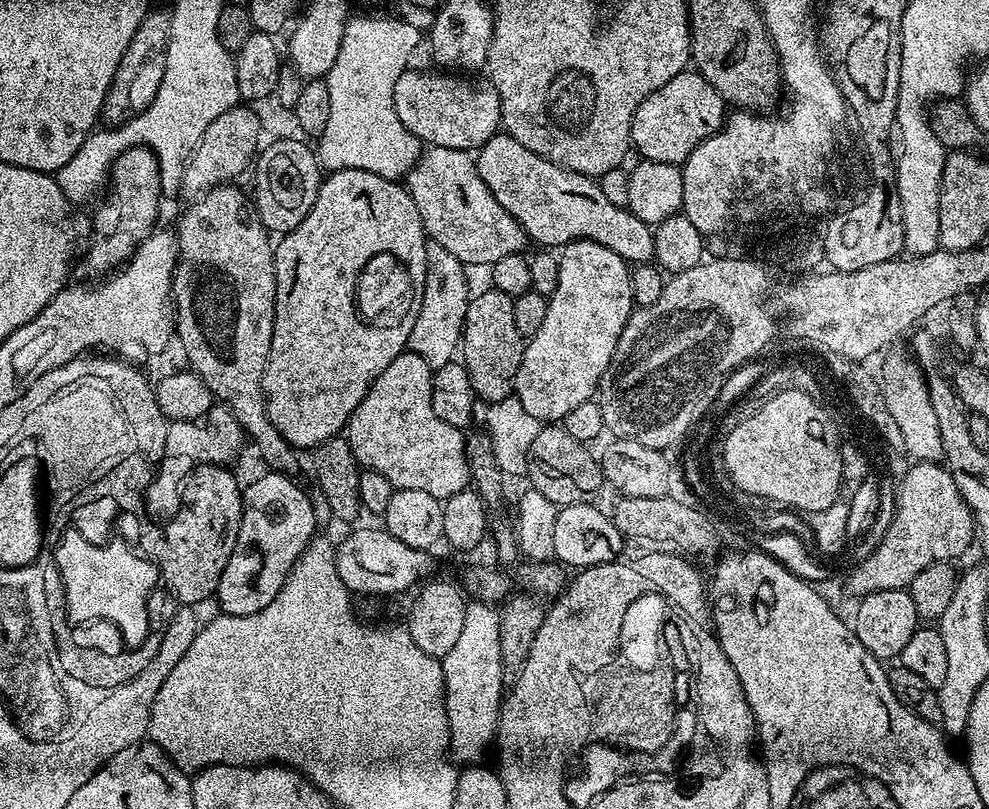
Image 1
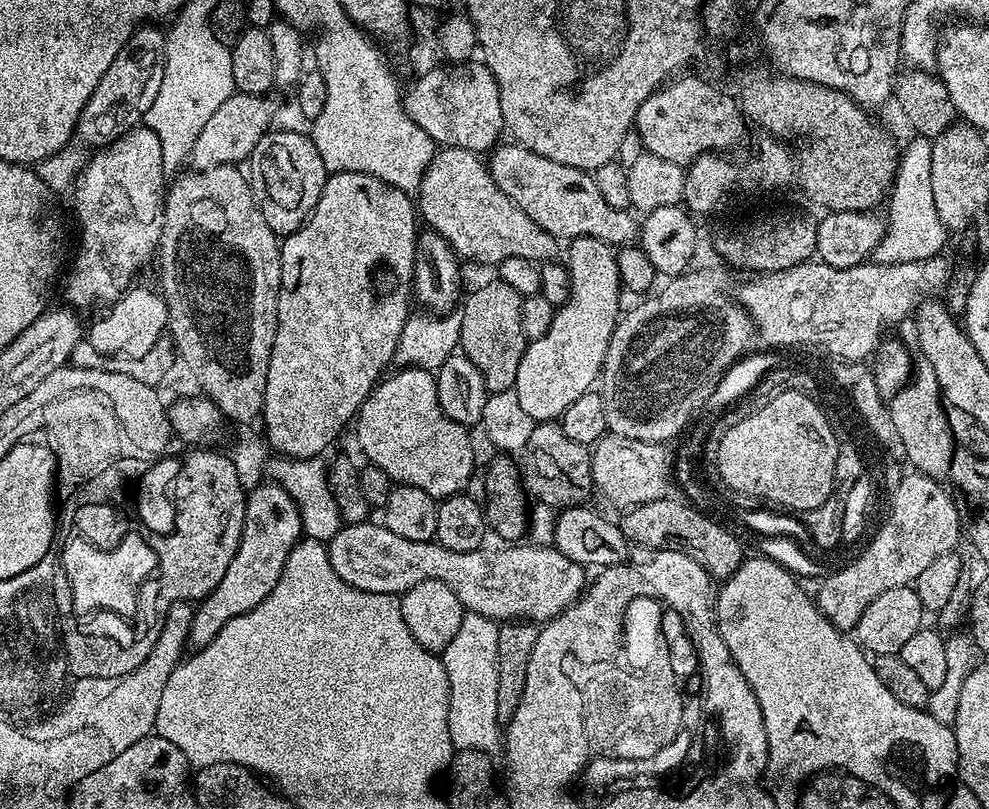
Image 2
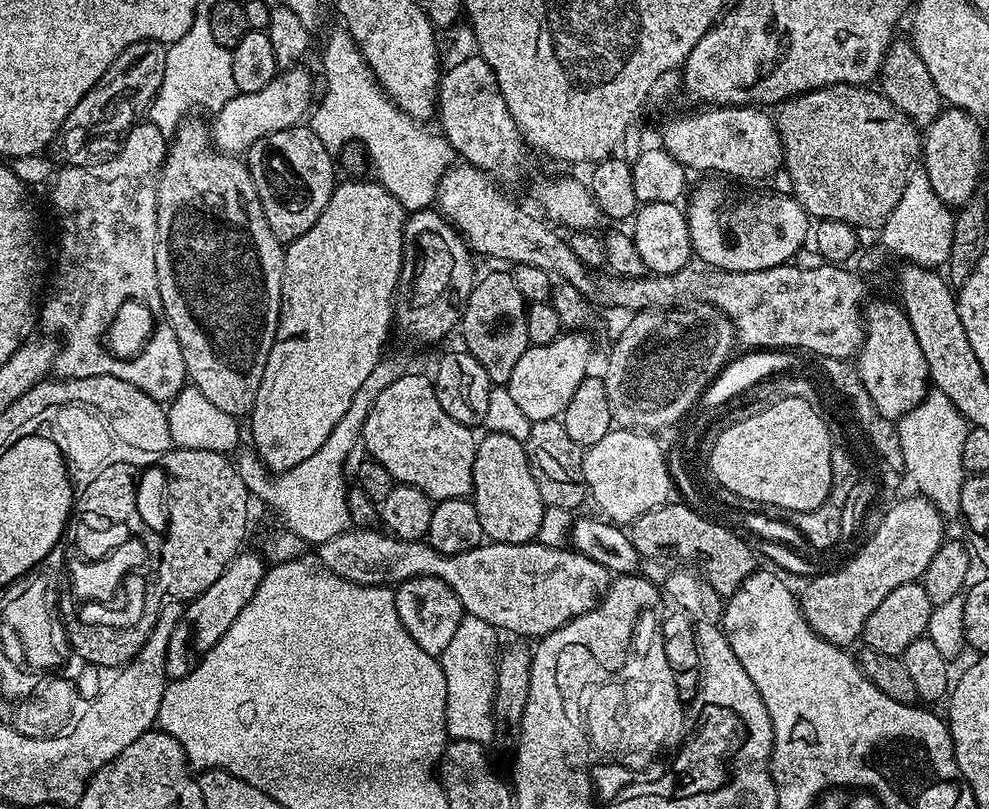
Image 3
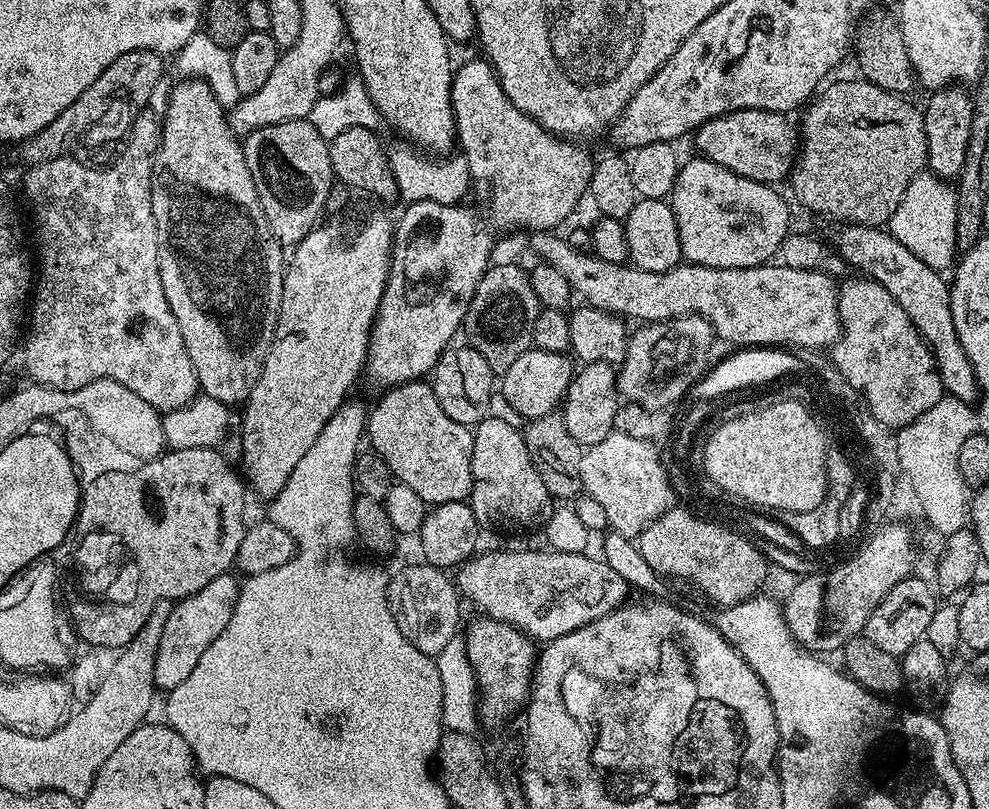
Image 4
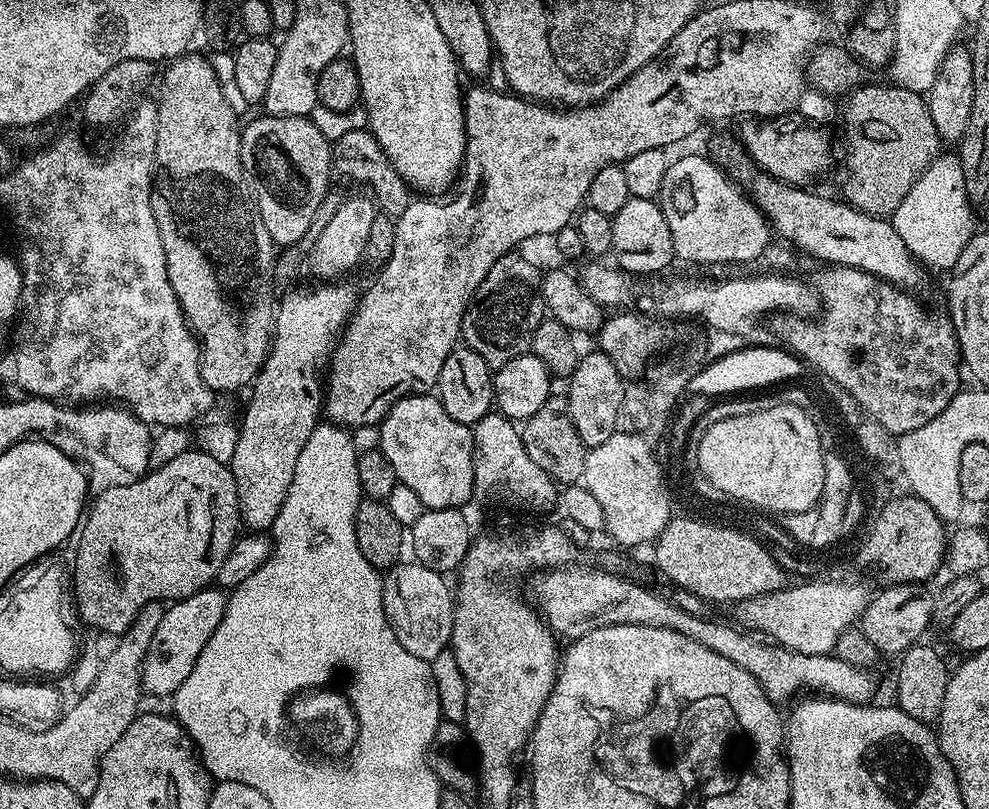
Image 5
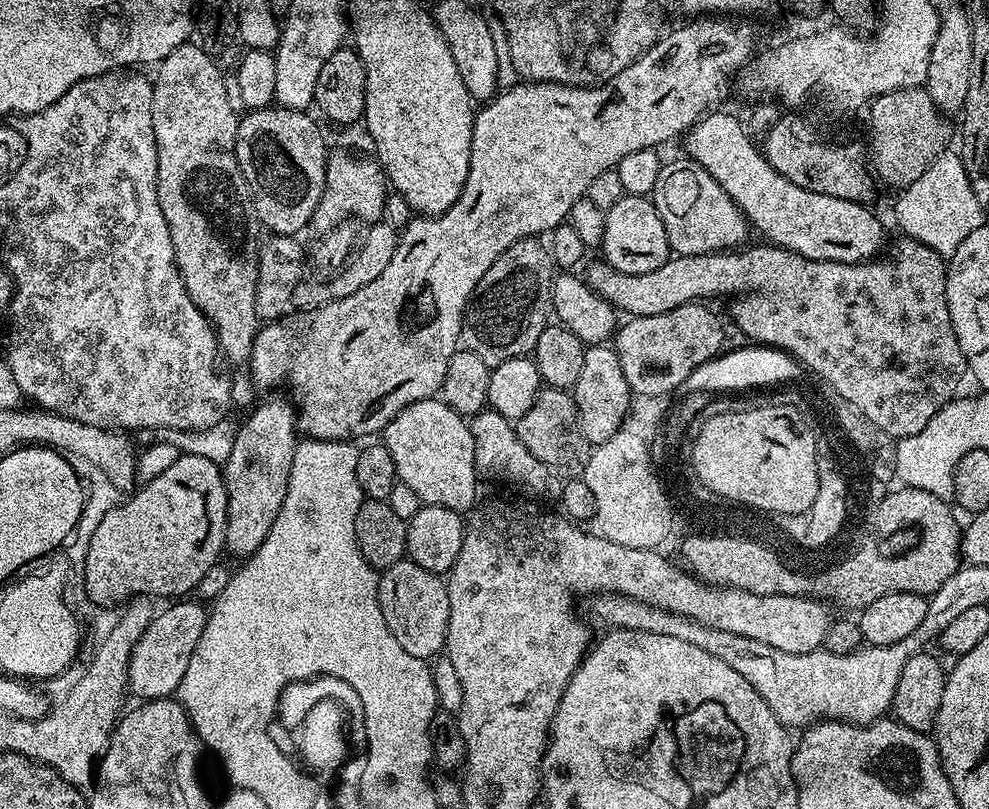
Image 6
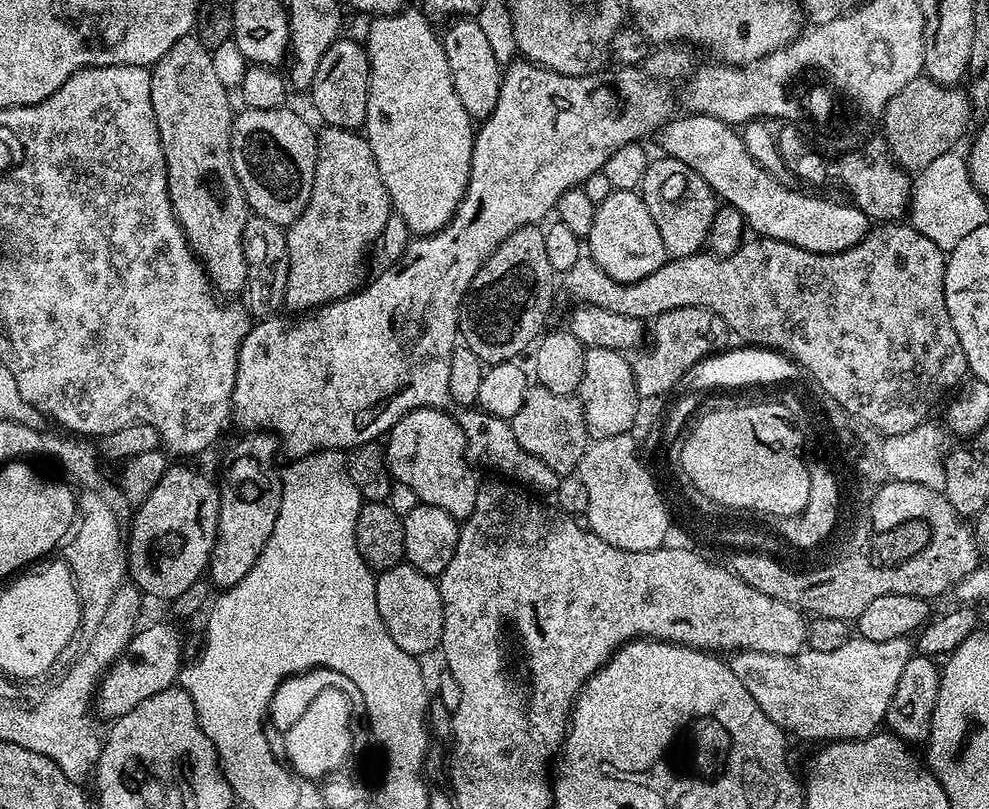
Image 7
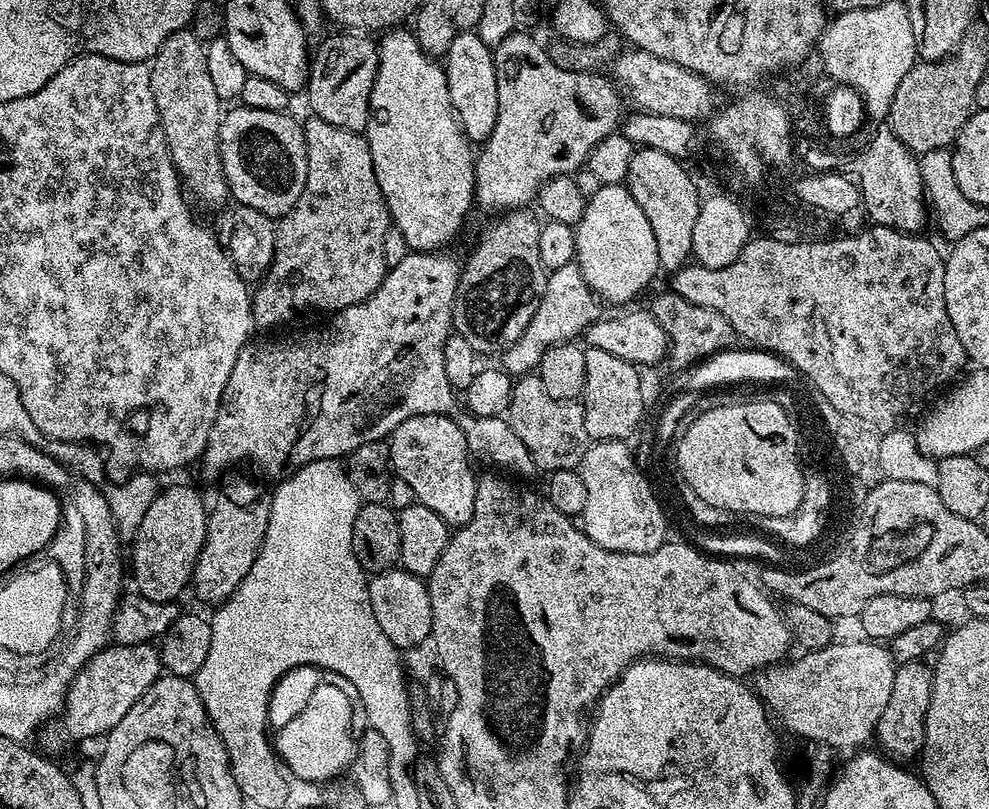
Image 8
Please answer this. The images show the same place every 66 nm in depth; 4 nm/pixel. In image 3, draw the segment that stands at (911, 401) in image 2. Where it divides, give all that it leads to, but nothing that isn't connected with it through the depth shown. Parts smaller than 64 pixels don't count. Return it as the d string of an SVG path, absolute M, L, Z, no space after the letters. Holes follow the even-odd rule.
M932 390L895 427L904 459L903 471L916 483L915 491L927 496L940 509L941 516L959 517L962 486L966 479L962 466L962 442L966 442L970 427L964 415L950 402L950 398L946 398L946 394Z

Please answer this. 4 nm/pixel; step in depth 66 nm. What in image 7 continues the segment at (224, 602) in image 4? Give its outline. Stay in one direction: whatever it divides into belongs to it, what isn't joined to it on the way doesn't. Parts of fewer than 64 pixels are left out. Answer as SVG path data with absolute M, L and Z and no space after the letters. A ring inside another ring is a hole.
M152 624L149 628L141 627L132 637L131 643L126 649L126 654L113 661L108 669L98 681L98 706L100 702L100 712L109 718L115 718L134 710L138 702L150 698L150 694L158 694L162 690L173 687L177 683L182 671L180 659L184 656L184 640L180 637L180 632L176 628L171 628L168 624Z

